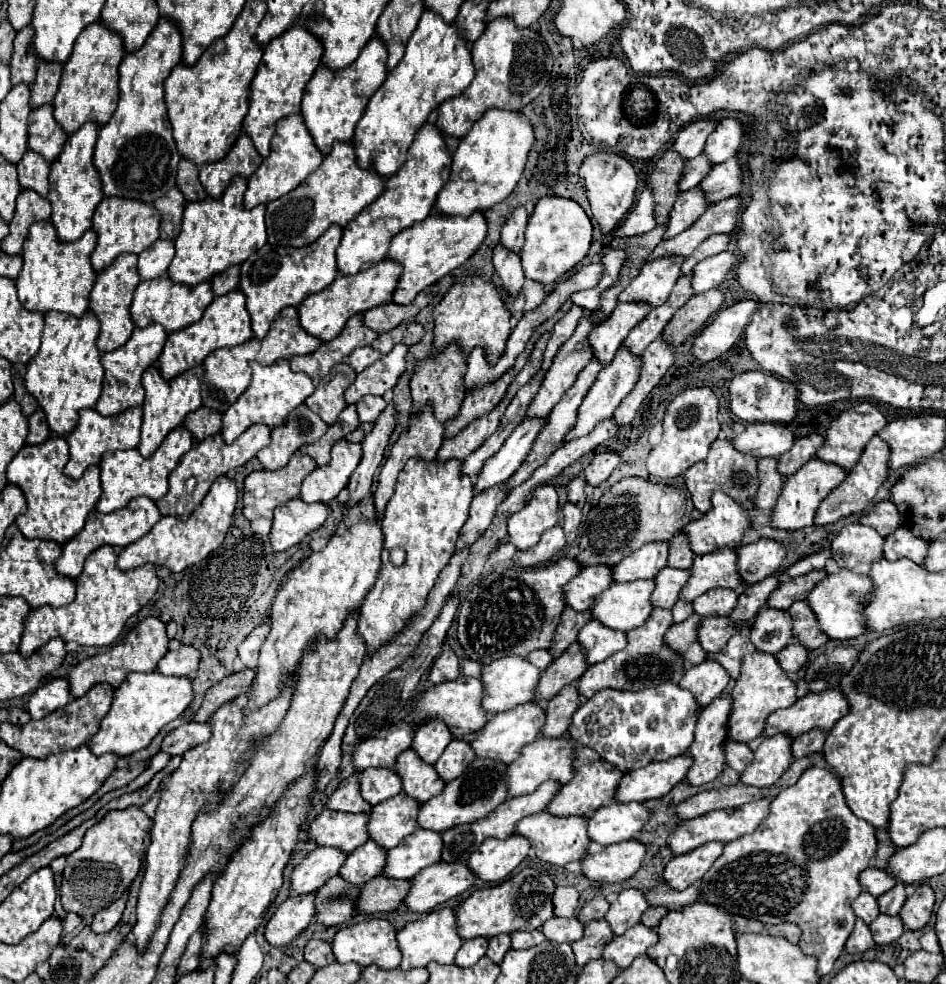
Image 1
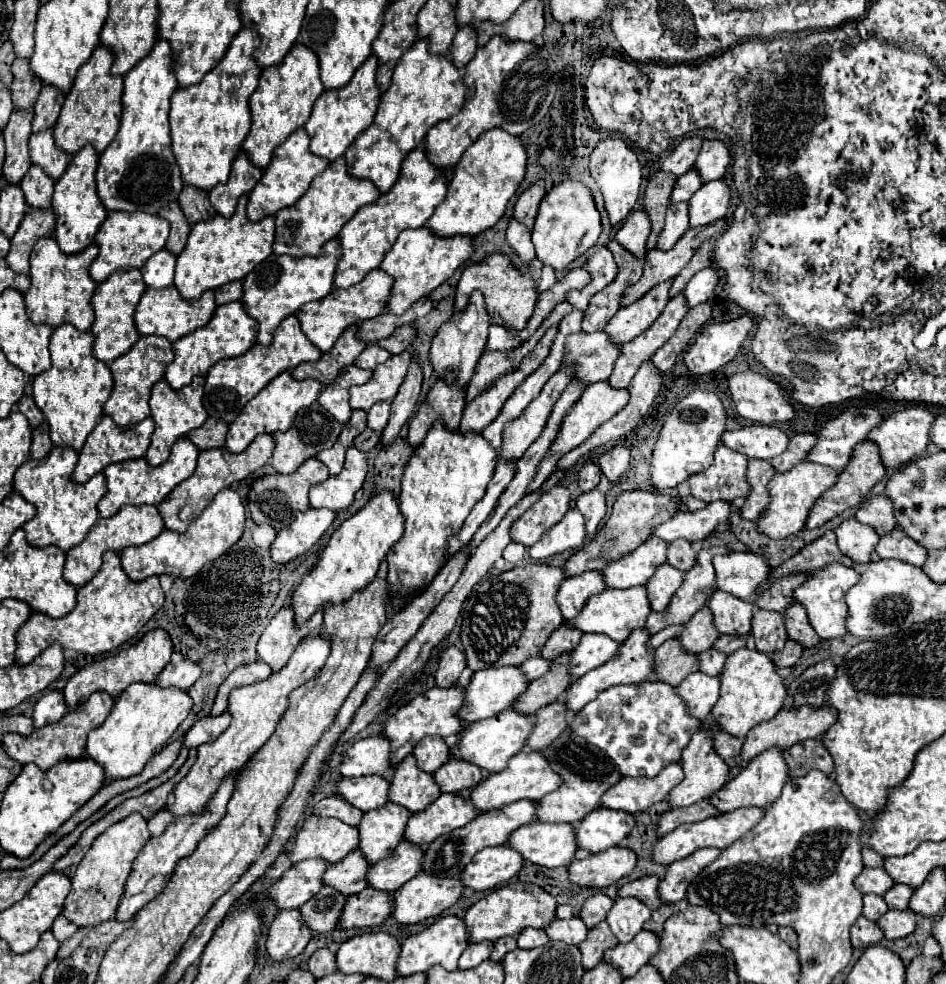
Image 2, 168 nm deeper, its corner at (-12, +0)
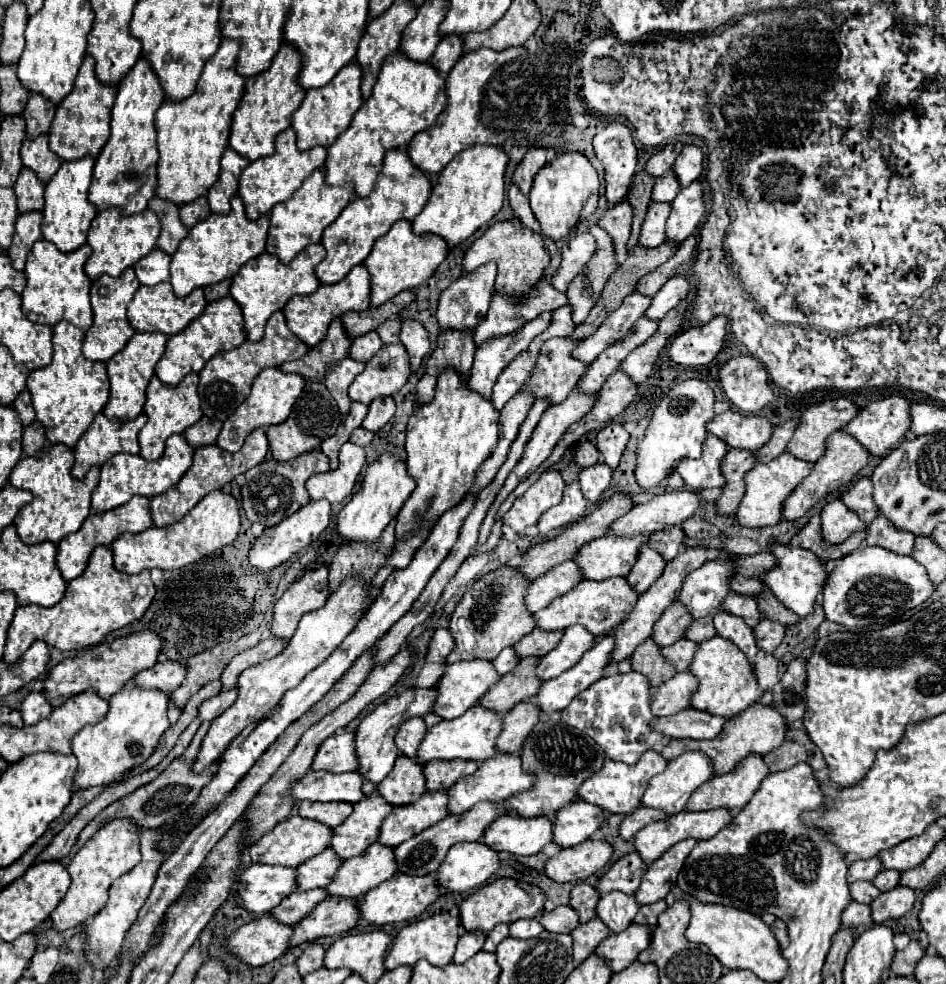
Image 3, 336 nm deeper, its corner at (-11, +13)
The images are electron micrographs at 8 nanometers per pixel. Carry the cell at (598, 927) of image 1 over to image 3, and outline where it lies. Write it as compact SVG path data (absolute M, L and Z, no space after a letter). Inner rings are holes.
M593 918L585 924L579 924L571 932L571 936L575 940L575 948L573 948L575 966L579 966L587 956L591 956L595 952L595 948L599 946L599 942L605 940L609 934L611 934L609 928L599 918Z

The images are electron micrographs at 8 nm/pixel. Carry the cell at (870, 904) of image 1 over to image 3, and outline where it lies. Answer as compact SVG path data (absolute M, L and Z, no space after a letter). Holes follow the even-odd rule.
M853 882L849 884L849 890L851 890L853 900L861 904L871 904L881 894L879 888L873 886L873 882Z

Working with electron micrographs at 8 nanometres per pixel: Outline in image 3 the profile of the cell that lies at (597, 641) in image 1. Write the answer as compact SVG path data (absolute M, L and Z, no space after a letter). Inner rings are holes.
M579 624L573 628L565 628L561 642L541 658L537 676L541 680L551 680L563 674L567 668L573 668L581 660L581 656L589 648L593 648L593 644L595 644L595 636L589 634L587 628L581 628Z

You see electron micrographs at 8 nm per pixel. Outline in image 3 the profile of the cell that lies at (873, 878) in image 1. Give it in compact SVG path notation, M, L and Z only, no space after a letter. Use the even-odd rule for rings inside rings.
M877 856L869 858L869 860L857 860L851 864L851 868L847 872L847 880L849 880L849 884L857 882L857 880L869 880L871 882L881 870L883 870L883 864Z

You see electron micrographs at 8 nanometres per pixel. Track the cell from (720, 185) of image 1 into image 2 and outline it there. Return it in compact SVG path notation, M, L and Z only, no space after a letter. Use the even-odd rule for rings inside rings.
M724 179L702 185L688 201L690 227L706 227L722 219L730 205L730 189Z

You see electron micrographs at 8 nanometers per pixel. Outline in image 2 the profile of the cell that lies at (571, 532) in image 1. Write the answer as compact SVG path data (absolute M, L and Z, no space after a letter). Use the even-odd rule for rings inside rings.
M592 489L592 491L586 491L578 497L576 501L576 507L580 509L580 513L584 515L586 519L586 531L590 535L596 533L600 521L604 519L606 515L606 495L600 493L598 489Z

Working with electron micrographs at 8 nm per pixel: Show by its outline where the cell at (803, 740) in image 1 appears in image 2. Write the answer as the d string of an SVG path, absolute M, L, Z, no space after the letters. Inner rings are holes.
M806 739L800 745L790 747L790 751L786 749L786 753L782 753L782 757L788 765L788 773L792 779L804 777L812 769L818 769L826 775L832 773L832 757L818 739Z

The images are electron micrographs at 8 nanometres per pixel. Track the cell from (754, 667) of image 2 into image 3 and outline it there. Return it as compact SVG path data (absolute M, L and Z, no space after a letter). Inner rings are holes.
M715 636L699 644L699 650L695 652L689 670L699 678L699 688L691 696L691 706L709 714L723 718L739 716L741 712L745 712L745 708L757 704L763 696L763 690L757 682L753 666L749 664L749 658L731 640L725 640L721 636Z

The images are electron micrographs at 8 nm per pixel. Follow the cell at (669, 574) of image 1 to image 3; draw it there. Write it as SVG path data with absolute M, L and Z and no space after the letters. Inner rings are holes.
M643 546L639 552L639 560L637 564L631 568L627 580L629 584L641 594L647 592L651 588L651 584L655 584L655 580L659 580L661 572L665 570L665 560L659 552L653 552L651 548Z

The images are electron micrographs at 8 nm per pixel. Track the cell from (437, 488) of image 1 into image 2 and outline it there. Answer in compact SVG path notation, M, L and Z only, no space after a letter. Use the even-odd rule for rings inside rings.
M440 419L430 427L424 441L414 449L414 455L410 457L404 477L402 477L402 491L400 491L400 511L406 517L406 529L404 535L398 539L398 543L392 545L388 553L388 583L390 593L400 593L408 599L412 599L420 589L424 589L440 571L442 557L446 551L446 539L450 529L454 533L462 527L462 521L468 517L472 507L482 499L482 493L486 493L486 485L490 483L490 477L496 469L498 451L490 447L490 443L480 433L462 433L462 431L450 431Z

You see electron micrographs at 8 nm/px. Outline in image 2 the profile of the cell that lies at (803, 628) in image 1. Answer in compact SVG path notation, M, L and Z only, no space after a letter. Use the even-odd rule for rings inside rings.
M792 603L784 611L784 625L790 639L798 641L802 647L816 647L820 643L820 637L816 637L814 629L810 629L810 623L806 621L806 611L802 605Z

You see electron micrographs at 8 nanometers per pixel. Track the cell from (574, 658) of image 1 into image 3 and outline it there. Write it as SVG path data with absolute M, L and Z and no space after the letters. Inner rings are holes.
M539 656L523 658L521 664L507 672L483 698L481 706L493 708L499 714L509 712L513 704L519 704L523 700L533 700L537 696L537 688L541 688L543 680L537 680L537 664Z

